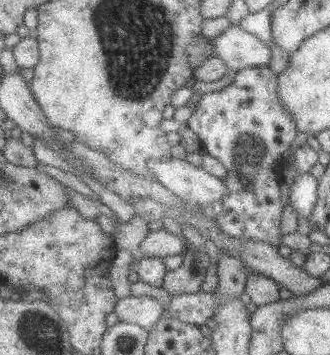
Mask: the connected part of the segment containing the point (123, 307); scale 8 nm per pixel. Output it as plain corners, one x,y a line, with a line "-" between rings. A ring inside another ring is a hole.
129,295
120,299
115,314
119,322
128,322
151,331
164,317
166,311
162,302
152,296

